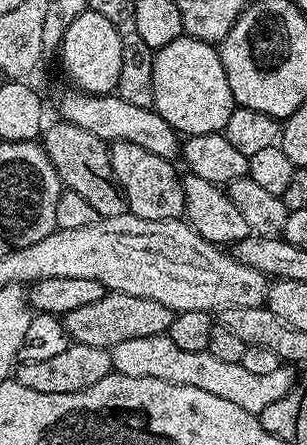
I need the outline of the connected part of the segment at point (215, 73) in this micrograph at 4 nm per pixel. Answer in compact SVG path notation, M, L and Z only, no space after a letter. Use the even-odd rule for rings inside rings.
M183 34L176 41L168 41L168 45L157 48L152 65L152 93L154 94L154 110L172 125L179 136L203 135L204 133L225 132L228 117L232 117L235 109L232 89L228 89L228 77L224 73L224 65L219 48L213 43L205 43Z

